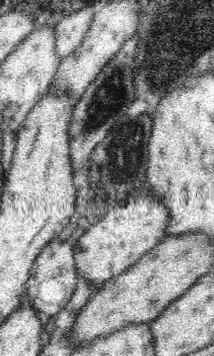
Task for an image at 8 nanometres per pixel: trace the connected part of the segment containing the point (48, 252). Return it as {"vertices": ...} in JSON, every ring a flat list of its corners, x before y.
{"vertices":[[58,238,52,240,52,245,44,249,38,258,38,262,30,268,29,278,25,283,32,305,46,318,56,319,59,313,70,303,77,288,78,268,75,261,75,248,69,241,66,244]]}

